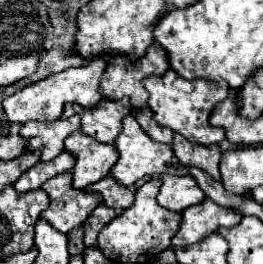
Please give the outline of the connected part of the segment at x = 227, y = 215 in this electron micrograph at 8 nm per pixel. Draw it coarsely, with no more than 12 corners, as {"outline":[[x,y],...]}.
{"outline":[[213,199],[183,211],[173,247],[197,243],[243,215]]}

